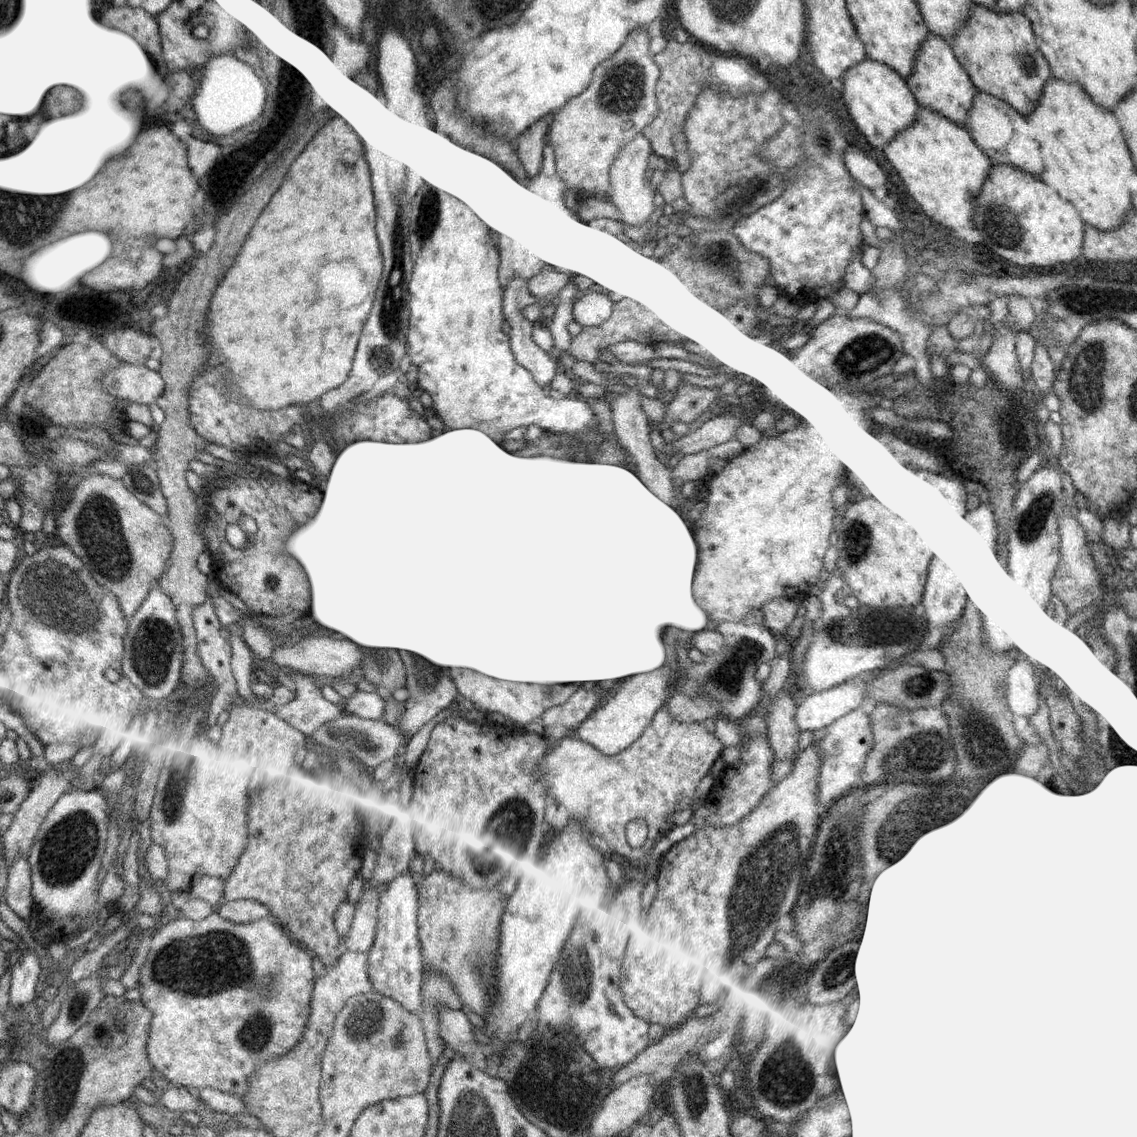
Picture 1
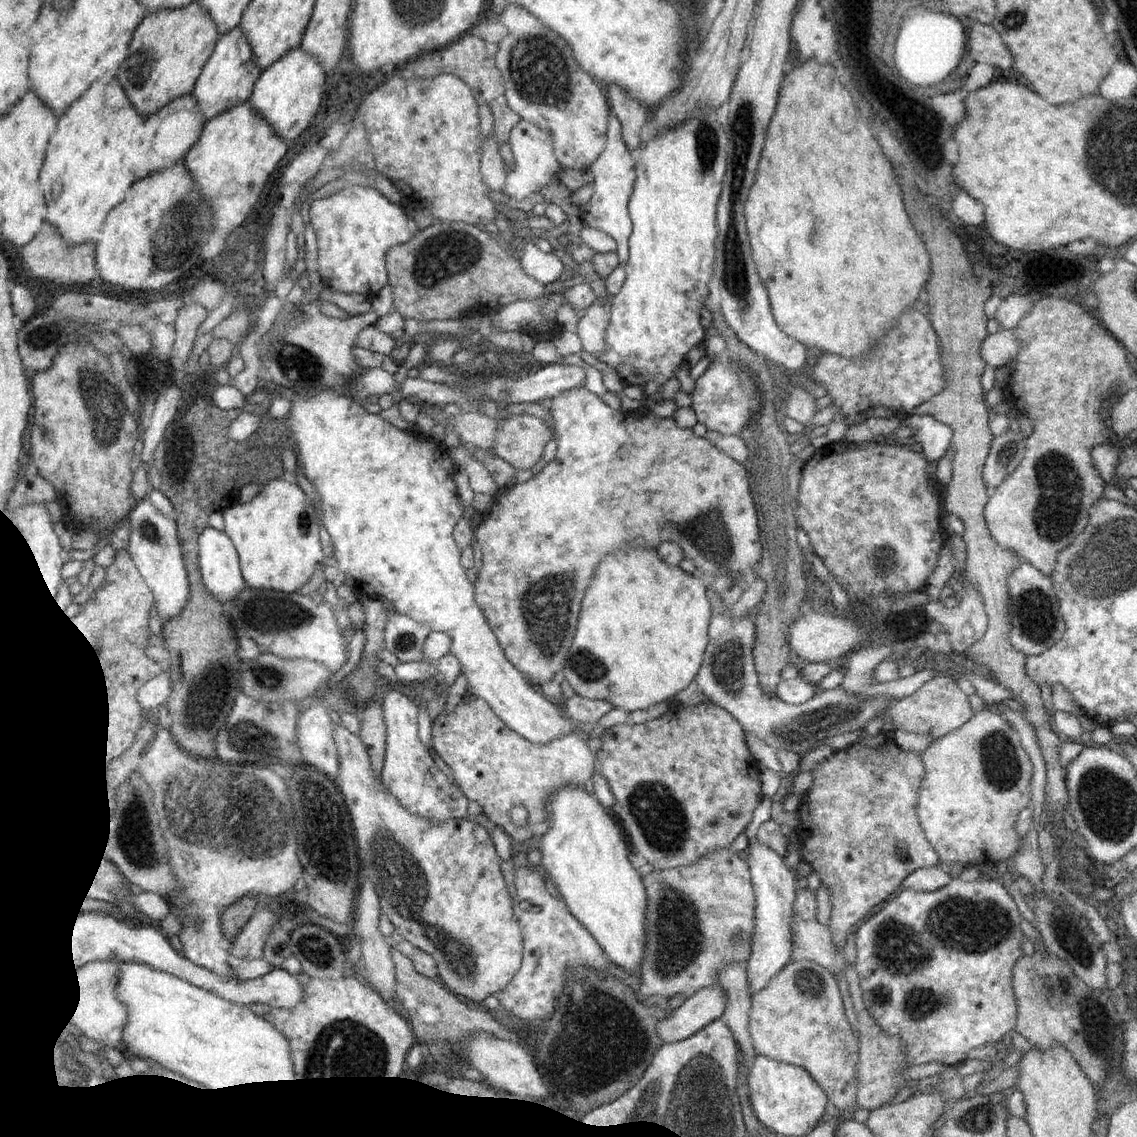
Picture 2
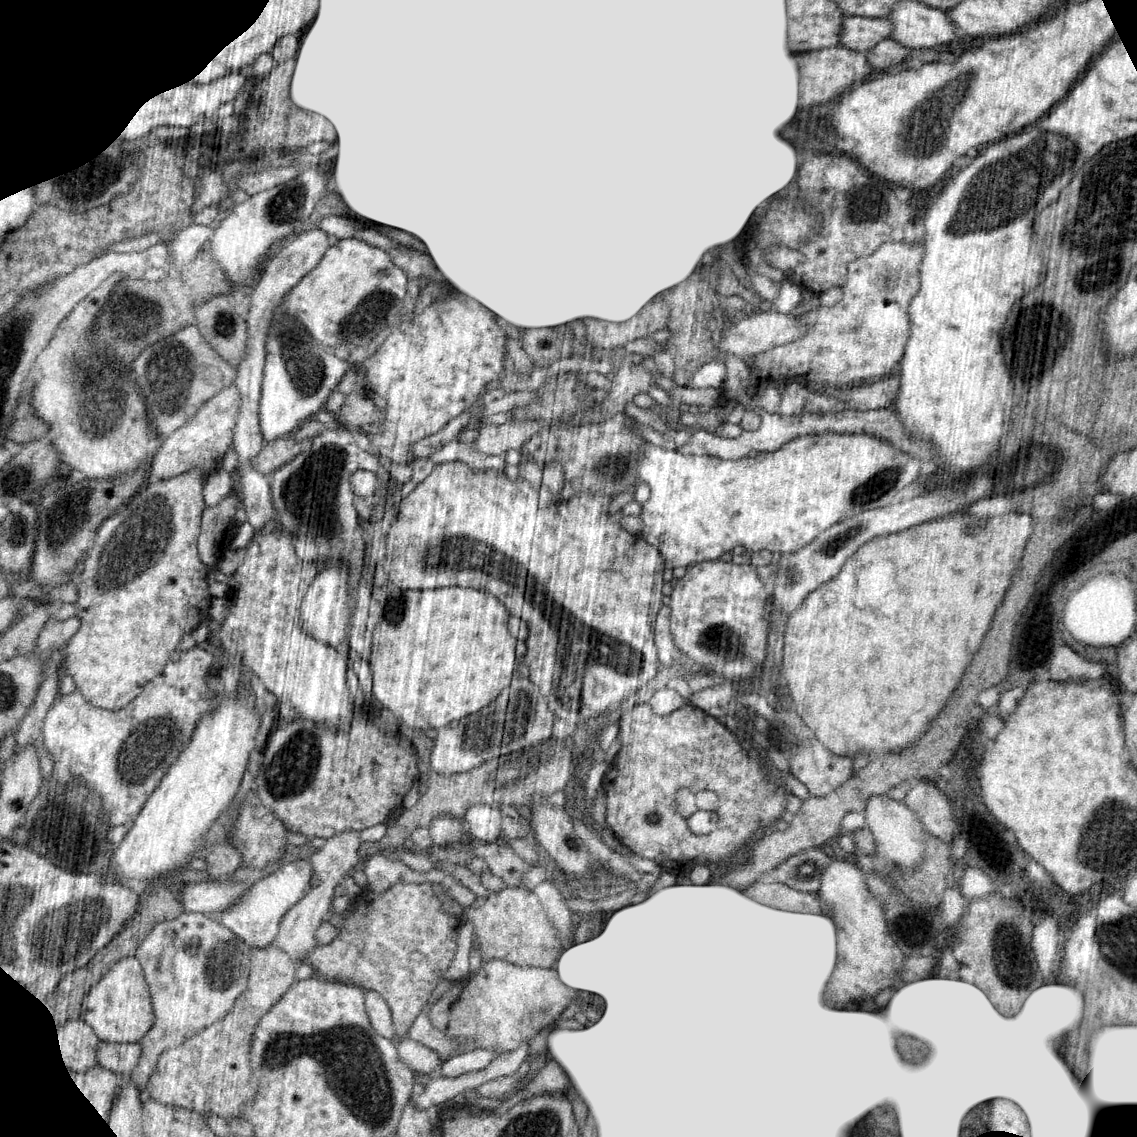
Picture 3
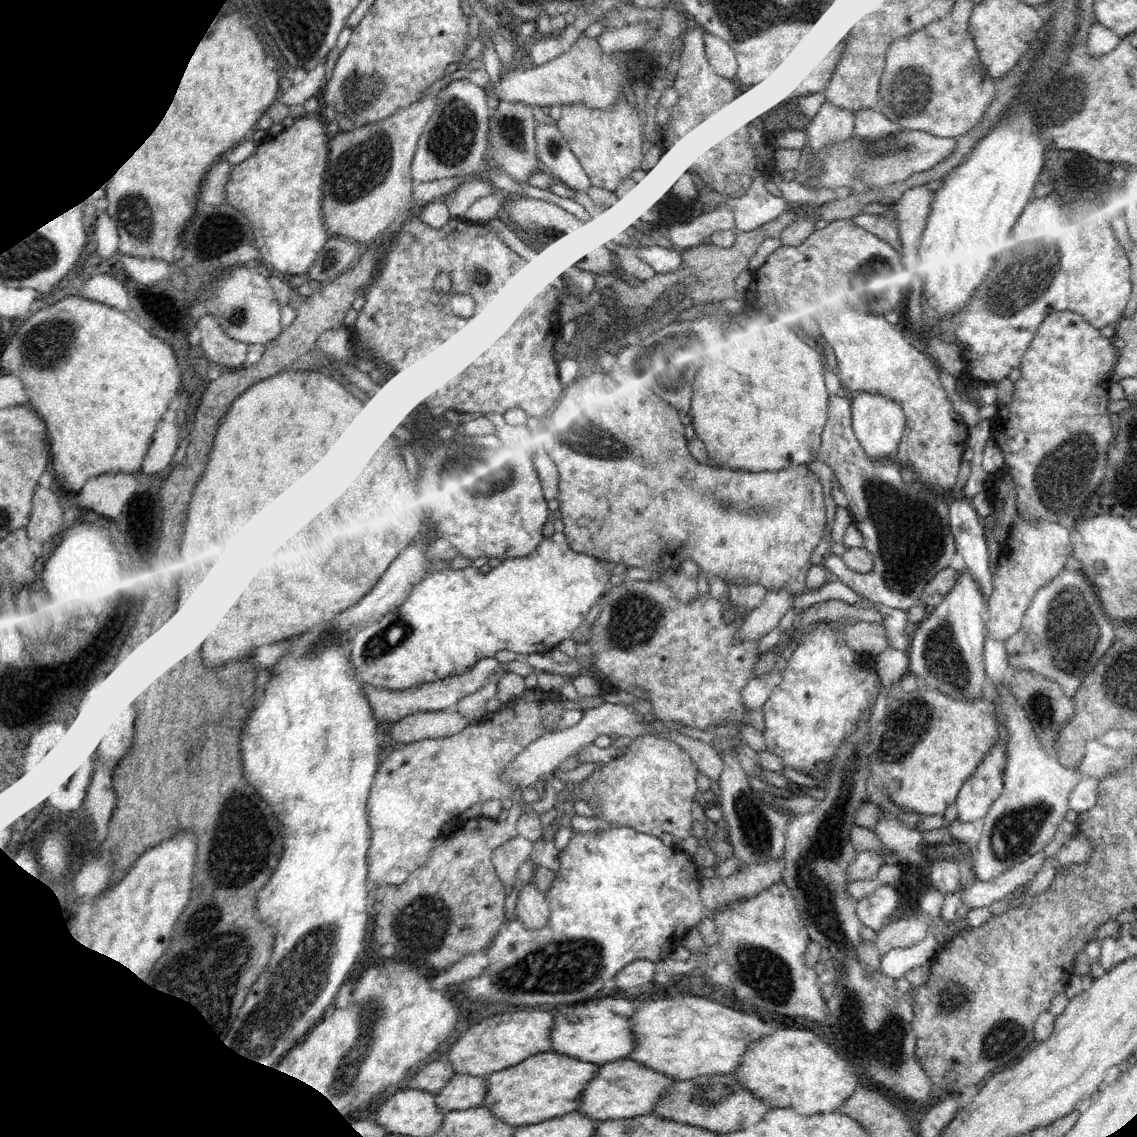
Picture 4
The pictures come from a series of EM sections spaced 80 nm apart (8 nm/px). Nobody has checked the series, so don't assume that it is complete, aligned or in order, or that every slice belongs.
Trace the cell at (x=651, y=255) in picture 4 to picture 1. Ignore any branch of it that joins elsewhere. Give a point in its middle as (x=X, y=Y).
(x=370, y=705)

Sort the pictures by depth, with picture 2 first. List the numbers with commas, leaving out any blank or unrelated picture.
2, 1, 3, 4

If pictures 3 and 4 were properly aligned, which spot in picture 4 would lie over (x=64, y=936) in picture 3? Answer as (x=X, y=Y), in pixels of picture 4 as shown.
(x=1073, y=93)

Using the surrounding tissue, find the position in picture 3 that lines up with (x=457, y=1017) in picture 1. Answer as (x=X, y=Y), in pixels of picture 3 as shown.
(x=180, y=880)

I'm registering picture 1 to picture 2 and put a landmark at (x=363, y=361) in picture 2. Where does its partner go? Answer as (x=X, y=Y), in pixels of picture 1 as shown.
(x=808, y=355)

